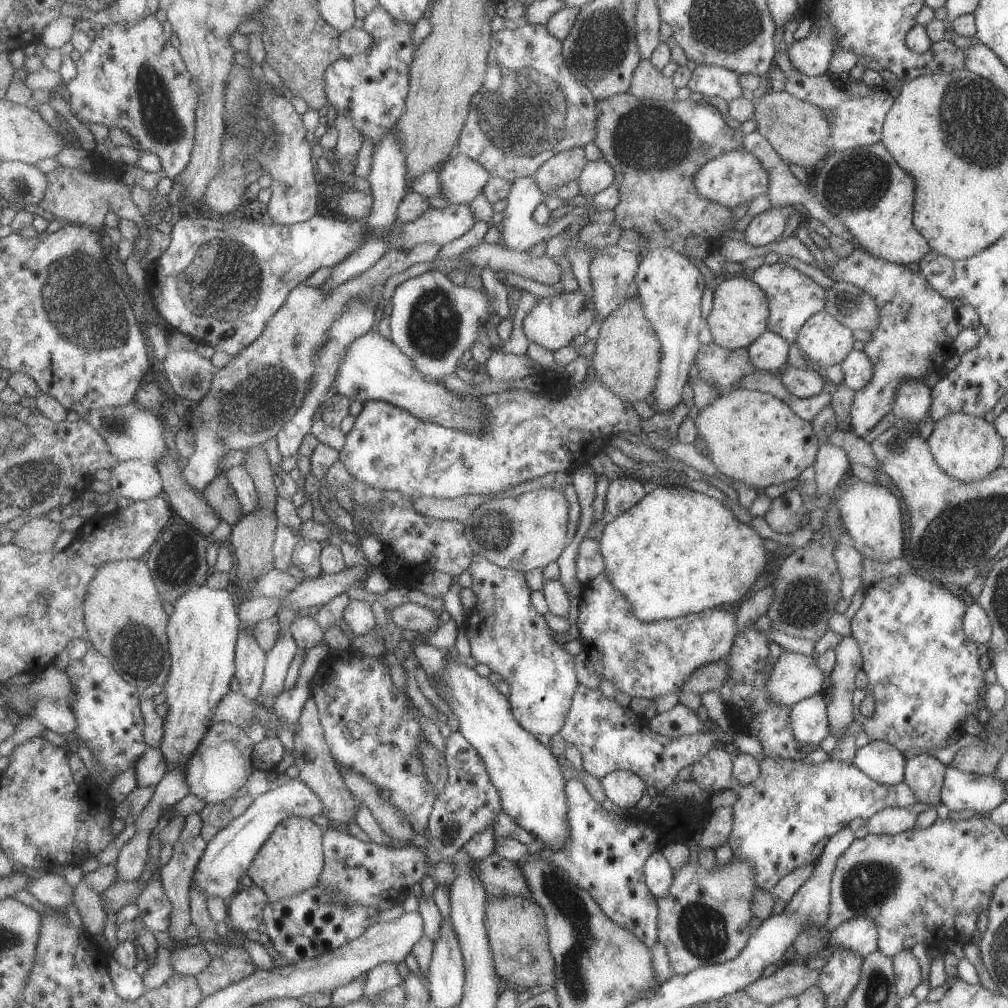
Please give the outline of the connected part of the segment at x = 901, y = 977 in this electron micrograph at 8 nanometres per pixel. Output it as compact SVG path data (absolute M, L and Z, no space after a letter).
M902 951L893 957L896 975L897 1000L912 995L914 989L922 982L922 972L912 951Z

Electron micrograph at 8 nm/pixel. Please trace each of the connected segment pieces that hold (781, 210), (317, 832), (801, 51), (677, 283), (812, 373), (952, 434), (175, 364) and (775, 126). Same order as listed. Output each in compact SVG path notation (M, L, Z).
M794 205L770 207L755 215L745 230L745 242L752 246L764 246L781 238Z
M292 817L280 823L267 844L263 846L250 876L254 884L261 886L271 898L271 902L283 898L295 897L321 884L321 878L327 868L325 853L325 832L314 820L306 817Z
M817 17L810 34L805 39L795 40L789 47L790 62L798 72L809 77L826 75L836 44L829 19Z
M662 247L643 256L635 281L637 296L661 342L660 374L653 392L658 406L656 412L661 413L675 408L682 401L683 386L689 382L688 372L701 347L698 334L704 323L700 310L704 278L686 255L673 248Z
M786 363L781 369L781 381L790 394L801 399L807 399L822 393L825 379L812 365L806 368L796 368Z
M960 411L951 412L935 421L935 427L927 438L927 443L937 465L950 477L962 482L980 480L1000 467L1006 445L994 423L988 423L984 417Z
M170 350L164 360L164 370L173 388L188 403L202 403L211 392L219 368L200 351Z
M771 90L753 100L757 130L772 144L772 148L788 163L815 166L832 152L831 124L826 112L815 104L800 100L788 91Z

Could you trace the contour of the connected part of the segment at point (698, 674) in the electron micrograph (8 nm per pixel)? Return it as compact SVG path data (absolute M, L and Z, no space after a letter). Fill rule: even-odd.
M726 661L705 664L692 671L692 674L685 680L679 694L690 692L702 696L708 691L719 691L726 682L729 675L729 668Z

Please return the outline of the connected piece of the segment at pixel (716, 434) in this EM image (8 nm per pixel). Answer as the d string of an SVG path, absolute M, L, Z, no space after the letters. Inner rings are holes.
M734 389L727 395L720 394L699 409L695 425L698 437L707 444L707 457L719 472L748 486L755 486L758 492L771 484L797 479L806 468L814 466L819 451L820 442L815 435L813 424L800 418L783 400L760 391Z

